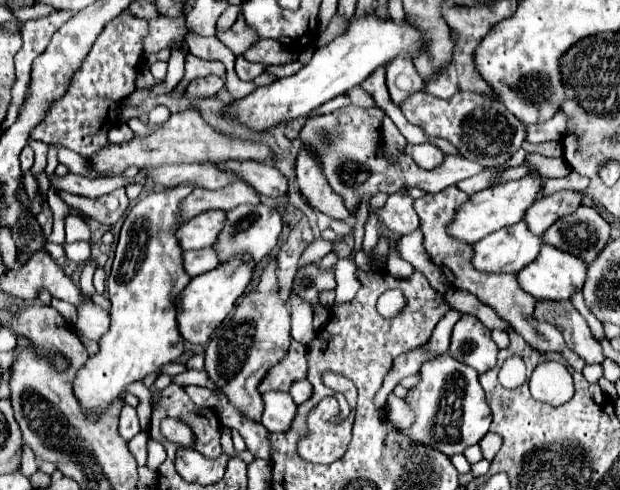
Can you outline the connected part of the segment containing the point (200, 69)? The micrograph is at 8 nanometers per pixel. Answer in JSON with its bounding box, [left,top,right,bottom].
[170,53,226,98]

